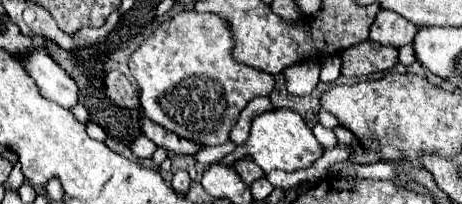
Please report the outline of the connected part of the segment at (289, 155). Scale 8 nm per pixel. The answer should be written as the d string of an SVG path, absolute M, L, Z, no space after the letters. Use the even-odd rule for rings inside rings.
M288 108L280 110L270 110L252 120L252 130L250 138L244 142L242 148L229 154L219 161L219 164L229 166L236 160L250 154L254 162L268 174L274 170L284 170L284 172L296 172L296 170L306 170L310 168L318 158L324 156L324 146L318 144L312 128L304 122L304 118Z

